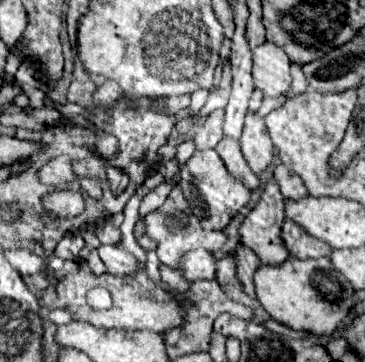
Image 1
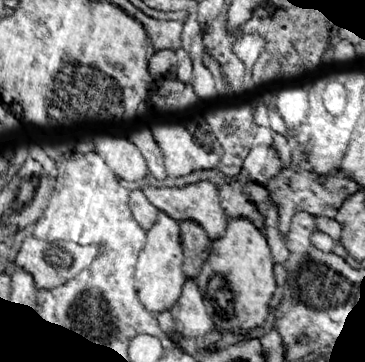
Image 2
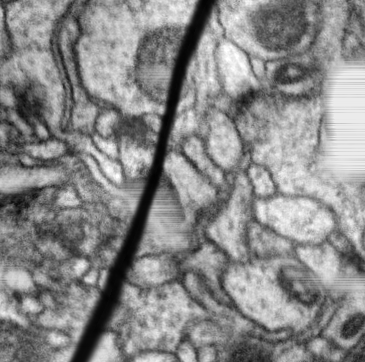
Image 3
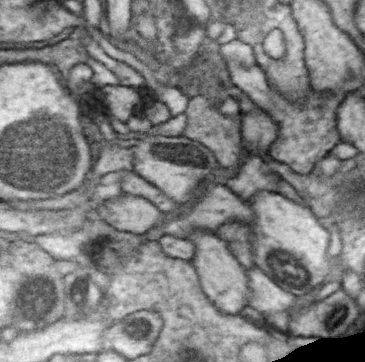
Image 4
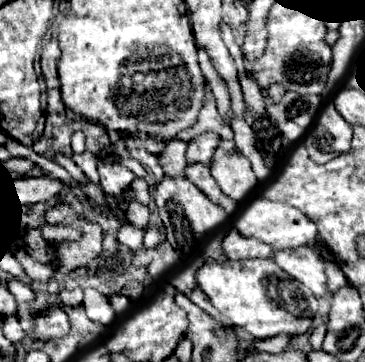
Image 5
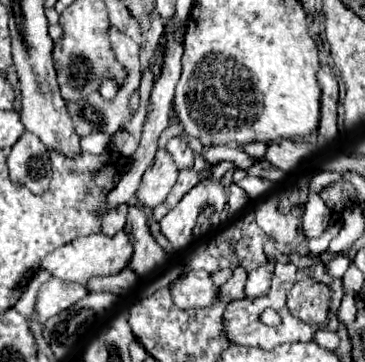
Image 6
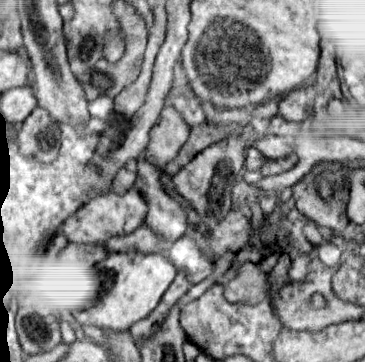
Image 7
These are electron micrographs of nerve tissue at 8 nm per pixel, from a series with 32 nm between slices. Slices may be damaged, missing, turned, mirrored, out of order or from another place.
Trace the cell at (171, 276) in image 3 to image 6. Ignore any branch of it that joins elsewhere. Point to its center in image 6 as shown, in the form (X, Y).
(198, 291)

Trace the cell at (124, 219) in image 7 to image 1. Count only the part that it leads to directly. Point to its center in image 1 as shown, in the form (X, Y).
(342, 223)

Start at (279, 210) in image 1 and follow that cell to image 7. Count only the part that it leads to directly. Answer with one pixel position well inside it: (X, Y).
(166, 217)

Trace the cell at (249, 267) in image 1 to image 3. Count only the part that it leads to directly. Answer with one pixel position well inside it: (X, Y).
(207, 260)

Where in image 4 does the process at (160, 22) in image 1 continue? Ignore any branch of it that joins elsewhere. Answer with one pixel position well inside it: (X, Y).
(15, 133)

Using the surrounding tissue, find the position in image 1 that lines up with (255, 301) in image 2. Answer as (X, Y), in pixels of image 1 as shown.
(314, 316)

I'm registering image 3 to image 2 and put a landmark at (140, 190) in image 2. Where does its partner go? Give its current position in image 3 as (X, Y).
(245, 174)

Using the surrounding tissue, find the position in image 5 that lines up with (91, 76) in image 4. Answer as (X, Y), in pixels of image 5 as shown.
(83, 150)

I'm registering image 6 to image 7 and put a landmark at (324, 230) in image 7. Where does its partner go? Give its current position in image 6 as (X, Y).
(281, 244)

